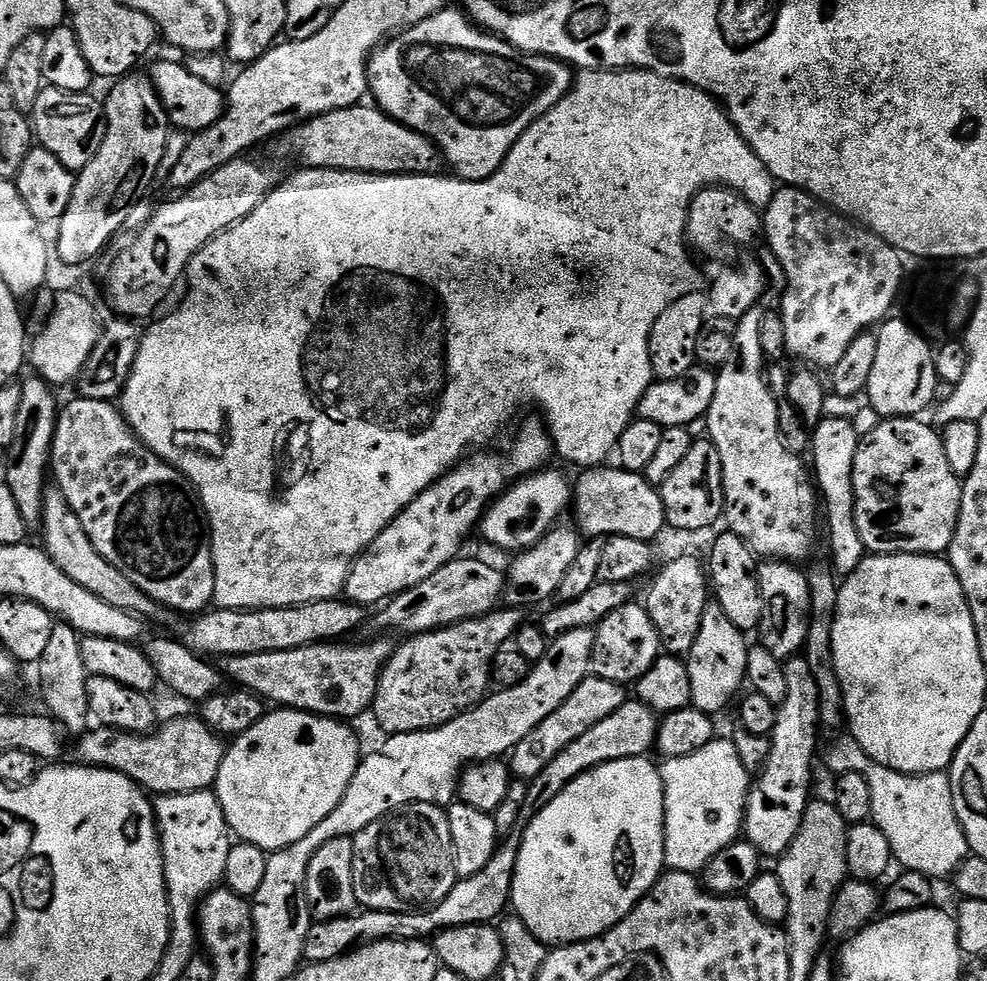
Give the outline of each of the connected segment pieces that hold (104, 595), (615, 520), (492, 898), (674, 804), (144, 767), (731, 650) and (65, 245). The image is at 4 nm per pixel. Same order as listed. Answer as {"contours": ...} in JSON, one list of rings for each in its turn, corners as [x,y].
{"contours":[[[[55,486],[49,487],[44,493],[44,512],[41,514],[38,528],[39,531],[44,531],[44,551],[48,553],[54,566],[58,566],[62,574],[66,574],[66,578],[78,582],[78,586],[86,586],[86,590],[90,590],[90,594],[98,594],[102,602],[110,602],[110,606],[132,612],[145,621],[151,622],[162,615],[159,604],[153,602],[142,590],[138,590],[138,586],[134,586],[134,582],[130,582],[130,578],[126,578],[120,568],[106,562],[106,558],[102,558],[98,550],[94,550],[86,530],[82,530],[82,522],[78,522],[74,510],[70,510],[66,498]]],[[[597,466],[585,471],[580,481],[574,484],[574,508],[576,504],[576,520],[579,531],[588,538],[607,538],[610,536],[625,536],[639,540],[655,541],[660,531],[665,531],[664,503],[660,497],[657,485],[651,484],[647,478],[638,472],[626,472],[619,466]]],[[[519,831],[510,833],[497,847],[490,862],[486,862],[486,866],[478,870],[478,874],[457,879],[450,894],[446,894],[442,902],[430,908],[414,912],[357,910],[347,916],[336,916],[333,920],[313,922],[310,930],[306,930],[304,960],[308,964],[321,964],[336,960],[339,956],[346,956],[361,946],[375,945],[381,940],[424,940],[435,937],[448,928],[471,924],[492,924],[499,921],[505,915],[512,899],[512,883],[520,853],[520,838]]],[[[714,739],[694,754],[663,763],[659,769],[664,783],[664,867],[673,872],[703,873],[710,858],[741,835],[750,774],[731,739]]],[[[184,716],[181,720],[168,720],[155,730],[137,734],[123,732],[117,728],[93,727],[84,732],[75,742],[76,752],[83,763],[94,768],[109,768],[126,774],[134,783],[140,785],[149,794],[174,795],[179,792],[194,792],[211,789],[218,778],[218,770],[224,761],[226,744],[212,729],[206,727],[203,720]]],[[[709,602],[702,614],[702,626],[694,646],[686,653],[686,663],[690,674],[691,707],[709,714],[717,714],[732,699],[737,699],[736,691],[745,687],[748,671],[746,662],[750,658],[750,644],[747,644],[745,633],[740,631],[722,610],[722,606]]],[[[140,70],[117,79],[116,84],[109,94],[108,100],[103,101],[104,121],[107,122],[106,134],[98,154],[85,168],[79,169],[76,176],[74,194],[70,198],[70,206],[65,210],[58,221],[60,233],[54,236],[54,256],[64,264],[88,264],[108,243],[112,240],[115,232],[126,228],[130,214],[136,204],[145,199],[148,187],[164,160],[164,151],[168,148],[168,132],[170,125],[168,115],[162,106],[156,87],[152,85],[151,75],[140,73]]]]}

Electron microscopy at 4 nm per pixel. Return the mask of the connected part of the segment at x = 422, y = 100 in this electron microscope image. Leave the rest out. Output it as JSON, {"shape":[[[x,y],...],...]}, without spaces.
{"shape":[[[441,7],[424,22],[393,36],[376,49],[368,62],[371,99],[381,112],[434,141],[439,155],[462,180],[485,180],[502,166],[506,154],[538,118],[567,94],[574,72],[562,60],[519,52],[509,40],[485,32],[459,7]]]}

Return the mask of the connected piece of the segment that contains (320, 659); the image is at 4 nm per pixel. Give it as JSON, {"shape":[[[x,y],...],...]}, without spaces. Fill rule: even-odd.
{"shape":[[[387,637],[364,640],[362,644],[325,642],[290,651],[221,657],[217,667],[239,687],[288,710],[310,712],[333,719],[351,720],[373,705],[382,669],[396,646]]]}

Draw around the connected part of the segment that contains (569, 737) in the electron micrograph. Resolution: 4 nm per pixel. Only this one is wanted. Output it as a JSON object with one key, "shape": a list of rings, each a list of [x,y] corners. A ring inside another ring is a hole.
{"shape":[[[589,675],[587,680],[583,680],[576,687],[574,694],[570,694],[570,698],[566,698],[566,702],[562,702],[562,706],[554,710],[554,714],[550,714],[541,724],[534,726],[534,730],[530,730],[530,734],[526,734],[526,738],[522,738],[522,742],[518,742],[518,746],[512,749],[510,771],[513,777],[527,782],[542,774],[542,770],[546,770],[546,766],[550,766],[550,762],[554,762],[554,758],[562,750],[566,750],[566,746],[570,746],[570,742],[582,738],[582,734],[586,734],[586,730],[591,730],[593,726],[598,726],[602,718],[610,718],[610,714],[614,714],[614,710],[618,710],[618,706],[624,704],[624,692],[626,688],[623,684],[615,684],[606,678]]]}

